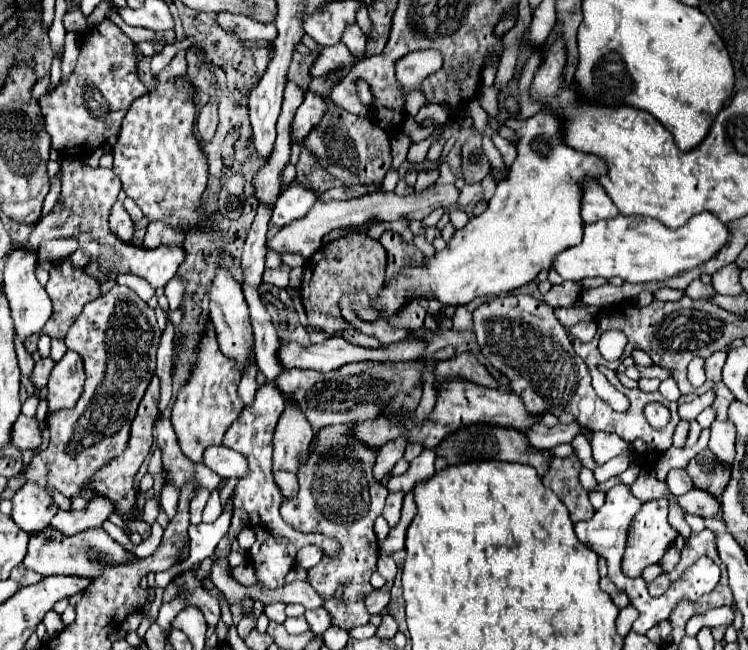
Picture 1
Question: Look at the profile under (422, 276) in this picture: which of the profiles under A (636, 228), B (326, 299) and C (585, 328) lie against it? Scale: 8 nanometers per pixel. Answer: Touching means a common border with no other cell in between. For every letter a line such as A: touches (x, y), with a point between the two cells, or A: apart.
A: touches (581, 219)
B: touches (379, 290)
C: apart

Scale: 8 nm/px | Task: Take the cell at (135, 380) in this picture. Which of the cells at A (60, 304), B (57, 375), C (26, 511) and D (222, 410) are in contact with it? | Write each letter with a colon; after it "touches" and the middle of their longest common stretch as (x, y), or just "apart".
A: touches (79, 314)
B: touches (83, 384)
C: touches (35, 483)
D: apart

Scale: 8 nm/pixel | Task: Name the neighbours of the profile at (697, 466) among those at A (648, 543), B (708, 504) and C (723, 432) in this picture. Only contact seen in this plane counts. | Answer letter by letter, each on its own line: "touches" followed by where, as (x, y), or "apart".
A: apart
B: touches (706, 491)
C: touches (717, 459)

